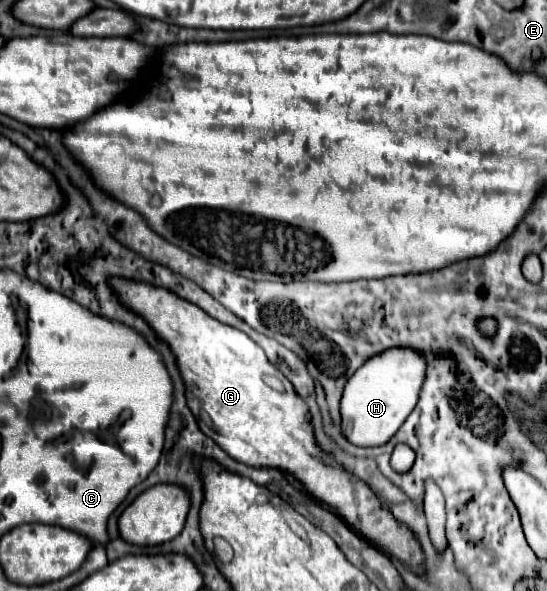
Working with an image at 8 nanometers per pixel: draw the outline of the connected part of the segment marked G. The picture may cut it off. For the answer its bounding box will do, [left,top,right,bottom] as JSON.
[109,276,423,570]

